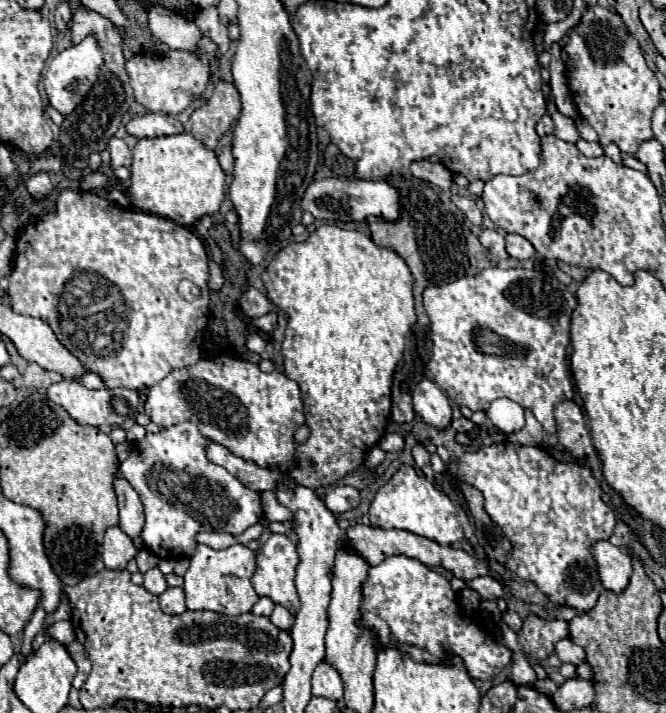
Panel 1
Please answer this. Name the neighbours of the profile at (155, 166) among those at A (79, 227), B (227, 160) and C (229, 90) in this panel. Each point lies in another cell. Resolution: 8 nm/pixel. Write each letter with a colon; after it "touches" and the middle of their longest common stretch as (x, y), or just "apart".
A: touches (161, 216)
B: touches (220, 165)
C: touches (200, 140)

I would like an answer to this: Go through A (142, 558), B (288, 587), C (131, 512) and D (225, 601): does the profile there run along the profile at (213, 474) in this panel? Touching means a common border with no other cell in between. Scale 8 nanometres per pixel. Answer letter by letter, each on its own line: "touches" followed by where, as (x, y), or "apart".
A: touches (151, 552)
B: apart
C: touches (140, 502)
D: touches (194, 551)

